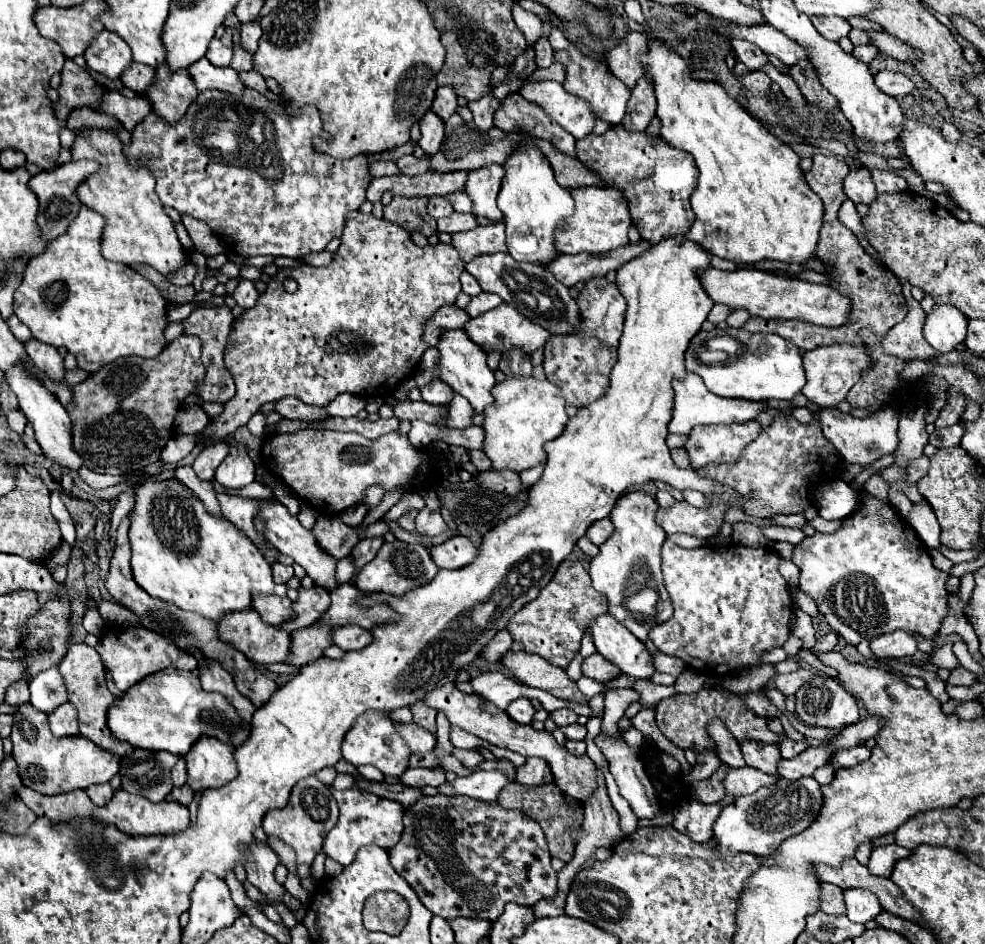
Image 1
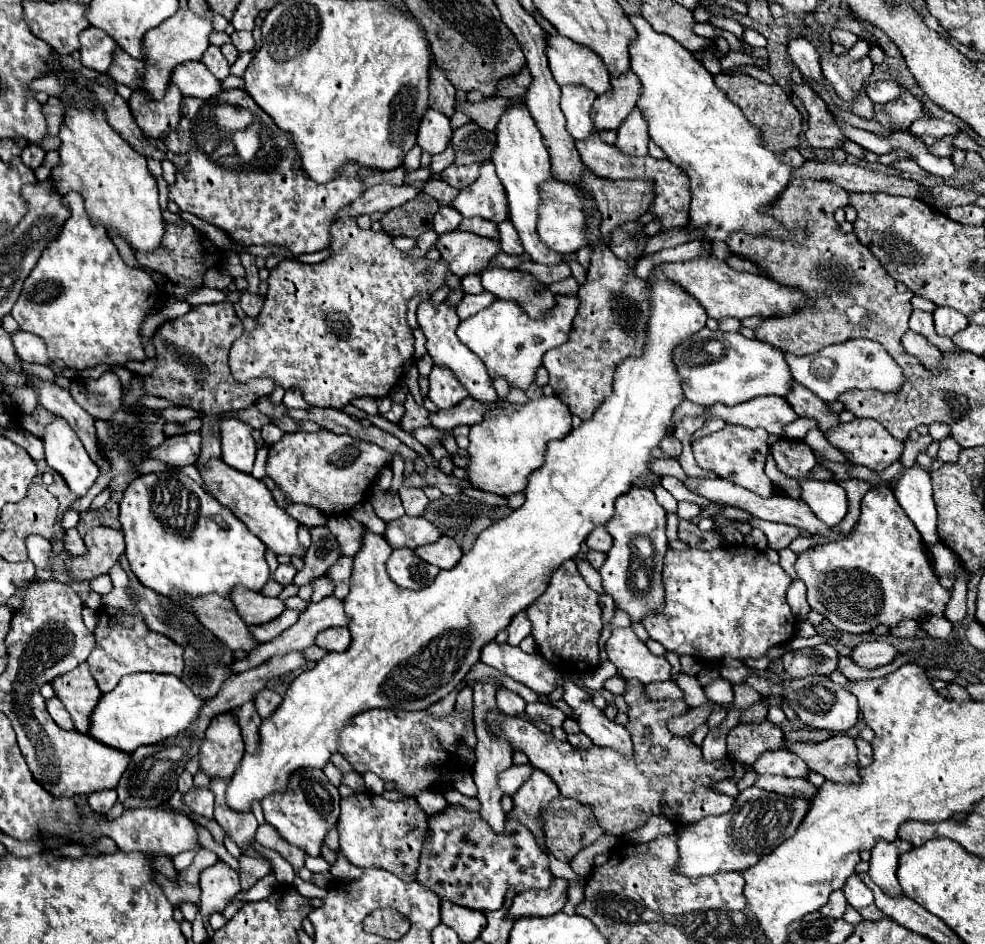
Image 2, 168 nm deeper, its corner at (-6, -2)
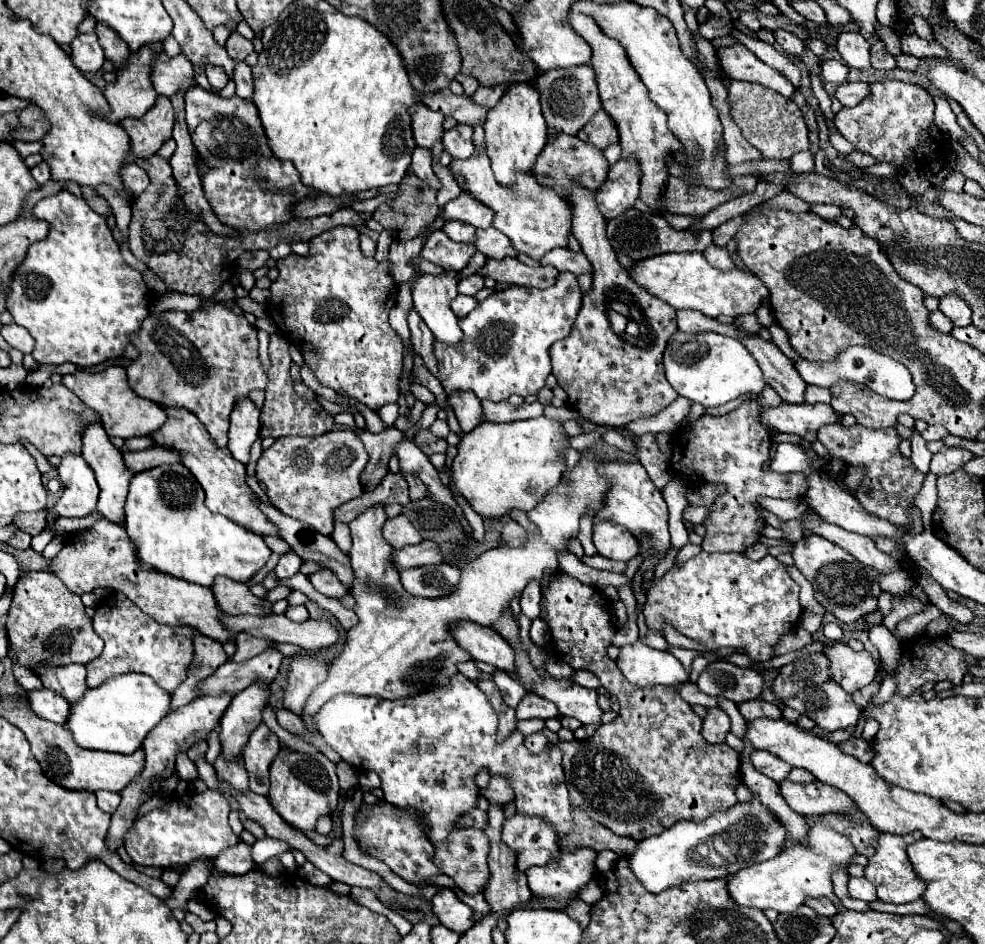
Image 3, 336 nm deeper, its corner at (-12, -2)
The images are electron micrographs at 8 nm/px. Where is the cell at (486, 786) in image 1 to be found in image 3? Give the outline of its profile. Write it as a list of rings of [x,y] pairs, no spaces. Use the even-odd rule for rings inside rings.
[[[535,732],[535,734],[531,734],[531,736],[527,736],[525,738],[525,746],[529,748],[529,752],[541,752],[545,746],[547,746],[547,738],[545,738],[545,734],[543,732]]]

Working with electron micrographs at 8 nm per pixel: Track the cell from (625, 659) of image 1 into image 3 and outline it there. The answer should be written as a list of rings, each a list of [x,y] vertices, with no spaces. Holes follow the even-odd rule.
[[[643,642],[627,644],[621,648],[617,666],[623,672],[623,676],[639,686],[675,686],[689,682],[687,670],[681,666],[681,662],[663,650],[653,650]]]

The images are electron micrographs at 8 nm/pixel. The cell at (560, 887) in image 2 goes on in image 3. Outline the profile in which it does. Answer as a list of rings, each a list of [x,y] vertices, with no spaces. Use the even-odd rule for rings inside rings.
[[[559,848],[559,856],[549,860],[547,866],[533,866],[527,870],[527,880],[533,896],[541,898],[567,898],[591,880],[593,848],[577,848],[575,852]]]

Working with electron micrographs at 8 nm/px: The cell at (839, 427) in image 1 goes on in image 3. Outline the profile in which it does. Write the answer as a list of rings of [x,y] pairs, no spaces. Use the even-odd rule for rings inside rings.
[[[735,324],[735,328],[743,334],[743,344],[755,356],[765,384],[769,384],[785,402],[791,404],[803,404],[803,392],[805,392],[805,382],[795,370],[793,362],[773,344],[763,340],[759,334],[745,332]]]

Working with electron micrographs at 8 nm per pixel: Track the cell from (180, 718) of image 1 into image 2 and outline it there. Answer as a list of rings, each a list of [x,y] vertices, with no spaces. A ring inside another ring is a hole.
[[[129,674],[121,678],[115,690],[101,696],[93,710],[89,736],[131,754],[139,746],[159,744],[187,730],[193,722],[197,722],[197,714],[203,704],[205,698],[193,696],[191,688],[173,674]]]

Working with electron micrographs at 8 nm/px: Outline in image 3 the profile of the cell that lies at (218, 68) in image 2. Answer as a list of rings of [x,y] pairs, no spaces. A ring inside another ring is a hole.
[[[209,64],[209,66],[205,66],[205,70],[207,70],[207,78],[209,78],[209,84],[211,84],[213,92],[219,92],[221,88],[227,86],[229,78],[227,78],[227,74],[221,66],[211,66]]]

